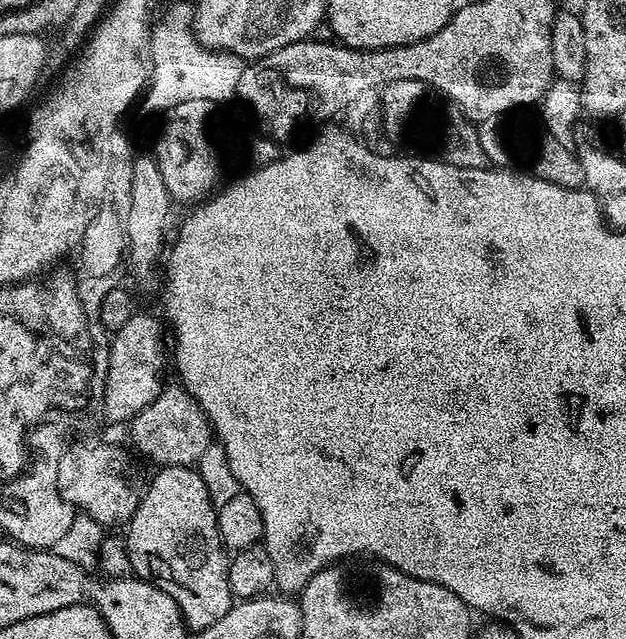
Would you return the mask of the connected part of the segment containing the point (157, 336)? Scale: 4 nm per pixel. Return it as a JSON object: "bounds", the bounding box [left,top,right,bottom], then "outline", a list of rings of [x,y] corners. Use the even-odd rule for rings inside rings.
{"bounds":[101,311,165,422],"outline":[[[141,311],[134,314],[110,338],[109,367],[101,411],[111,421],[128,422],[158,397],[165,385],[165,331],[162,320]],[[164,335],[164,339],[163,339]]]}

